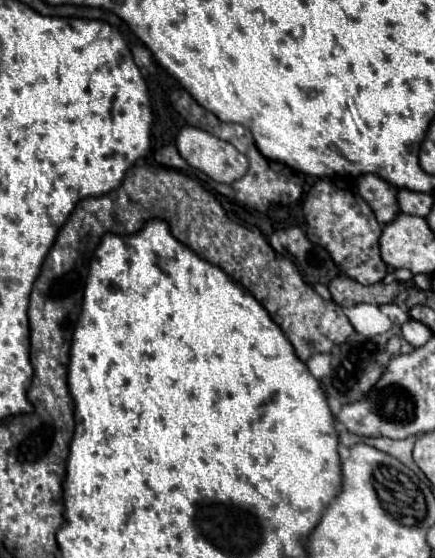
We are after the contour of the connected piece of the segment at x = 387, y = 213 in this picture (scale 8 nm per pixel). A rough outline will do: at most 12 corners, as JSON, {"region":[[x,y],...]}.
{"region":[[374,174],[358,178],[358,192],[382,226],[400,214],[398,188]]}

